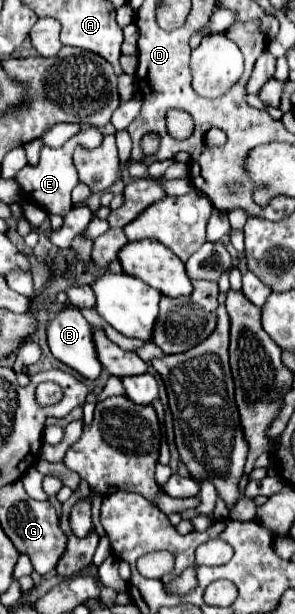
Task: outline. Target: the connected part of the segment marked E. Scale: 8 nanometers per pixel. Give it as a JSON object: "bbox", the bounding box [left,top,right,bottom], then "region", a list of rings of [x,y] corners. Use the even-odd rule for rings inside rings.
{"bbox":[16,128,102,216],"region":[[[86,128],[86,130],[80,130],[80,134],[76,134],[72,140],[68,140],[62,148],[42,148],[40,152],[40,162],[36,168],[32,166],[26,166],[24,170],[18,172],[16,176],[16,182],[20,184],[24,196],[28,200],[32,200],[34,204],[38,204],[42,210],[46,210],[48,214],[60,214],[60,216],[66,216],[72,208],[72,200],[70,200],[70,192],[72,188],[78,184],[78,172],[72,164],[72,152],[82,146],[86,150],[92,150],[92,148],[98,148],[98,144],[102,144],[102,134],[98,128]]]}

